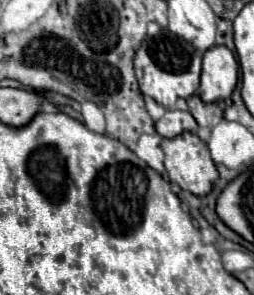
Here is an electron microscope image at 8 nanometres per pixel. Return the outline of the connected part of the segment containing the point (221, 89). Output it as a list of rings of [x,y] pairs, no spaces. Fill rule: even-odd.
[[[215,45],[203,53],[201,85],[197,95],[203,101],[227,99],[237,85],[237,59],[225,45]]]

